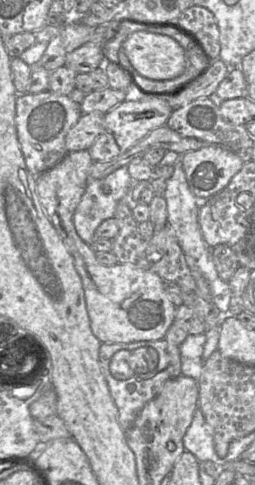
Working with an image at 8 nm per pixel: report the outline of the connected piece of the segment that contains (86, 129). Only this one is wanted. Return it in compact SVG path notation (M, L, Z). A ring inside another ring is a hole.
M101 112L82 114L65 138L68 152L88 150L93 145L104 130L105 114Z

